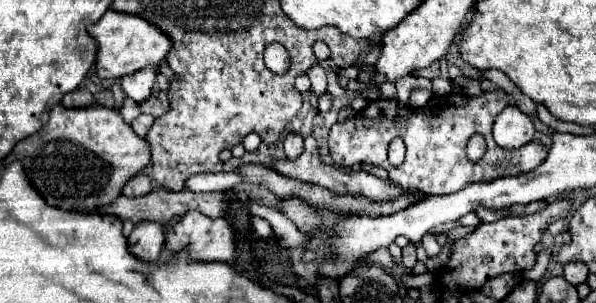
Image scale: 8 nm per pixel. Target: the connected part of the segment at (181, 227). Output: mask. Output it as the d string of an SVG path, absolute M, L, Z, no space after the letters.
M186 212L174 226L166 230L166 248L176 254L180 250L188 250L190 262L232 262L234 260L234 234L230 224L224 218L208 218L202 212Z

